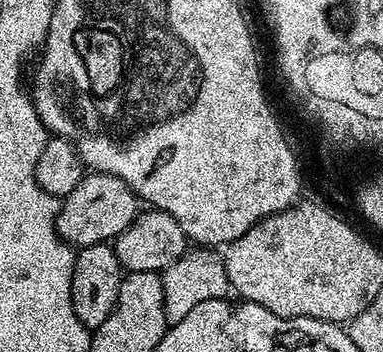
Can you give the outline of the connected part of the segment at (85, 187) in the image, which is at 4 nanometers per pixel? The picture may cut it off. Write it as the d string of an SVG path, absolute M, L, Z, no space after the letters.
M86 172L79 187L68 193L57 211L57 233L68 245L100 245L112 242L137 218L139 198L115 175Z

